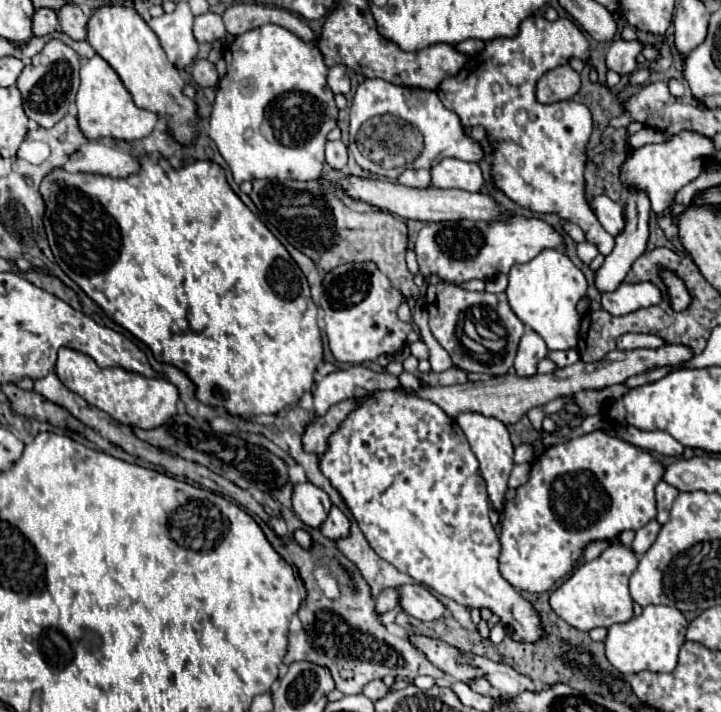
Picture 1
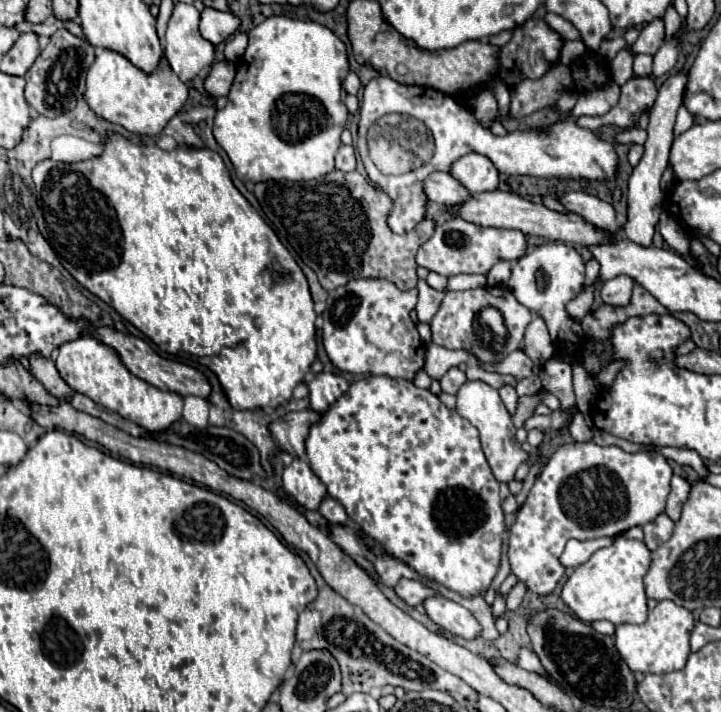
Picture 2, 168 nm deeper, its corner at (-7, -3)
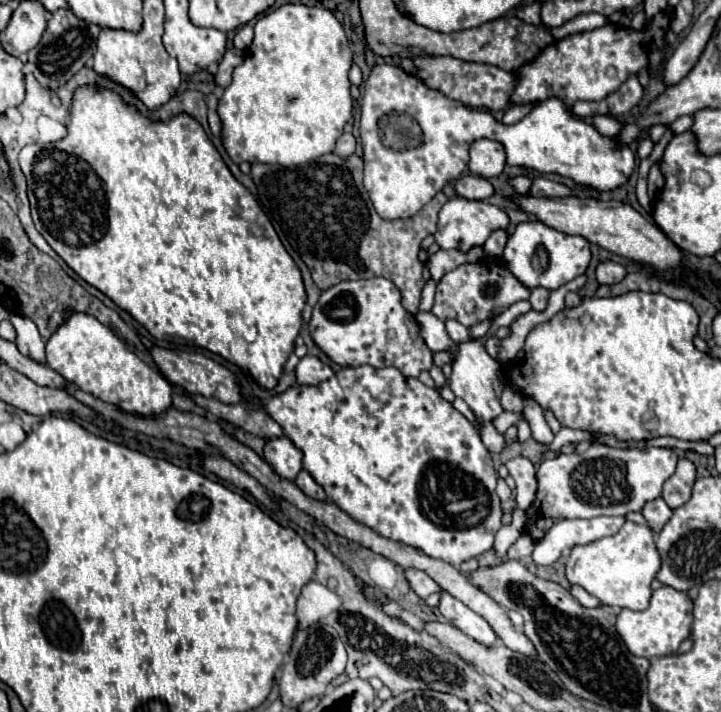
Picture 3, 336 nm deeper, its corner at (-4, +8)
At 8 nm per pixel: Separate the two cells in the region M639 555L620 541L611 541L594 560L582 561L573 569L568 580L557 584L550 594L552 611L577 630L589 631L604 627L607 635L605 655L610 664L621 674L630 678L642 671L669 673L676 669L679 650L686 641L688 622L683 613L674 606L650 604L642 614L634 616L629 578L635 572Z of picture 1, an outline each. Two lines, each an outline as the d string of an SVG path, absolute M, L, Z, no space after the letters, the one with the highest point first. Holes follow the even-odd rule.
M611 541L594 560L582 561L573 569L568 580L557 584L550 594L549 605L552 611L577 630L589 631L592 628L610 628L614 624L628 622L634 616L632 596L629 592L629 578L635 572L639 555L620 541Z
M650 604L642 614L633 616L628 622L607 628L605 655L610 664L621 674L630 678L642 671L669 673L676 669L679 650L686 641L688 622L683 613L674 606Z

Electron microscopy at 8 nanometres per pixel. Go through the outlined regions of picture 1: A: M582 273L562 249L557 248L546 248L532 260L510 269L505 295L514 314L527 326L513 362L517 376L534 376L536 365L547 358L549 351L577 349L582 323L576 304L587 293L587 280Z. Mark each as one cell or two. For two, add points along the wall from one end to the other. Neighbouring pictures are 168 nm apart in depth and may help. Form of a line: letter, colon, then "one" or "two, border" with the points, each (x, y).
A: two, border (527, 327), (533, 329), (543, 339), (548, 351)

